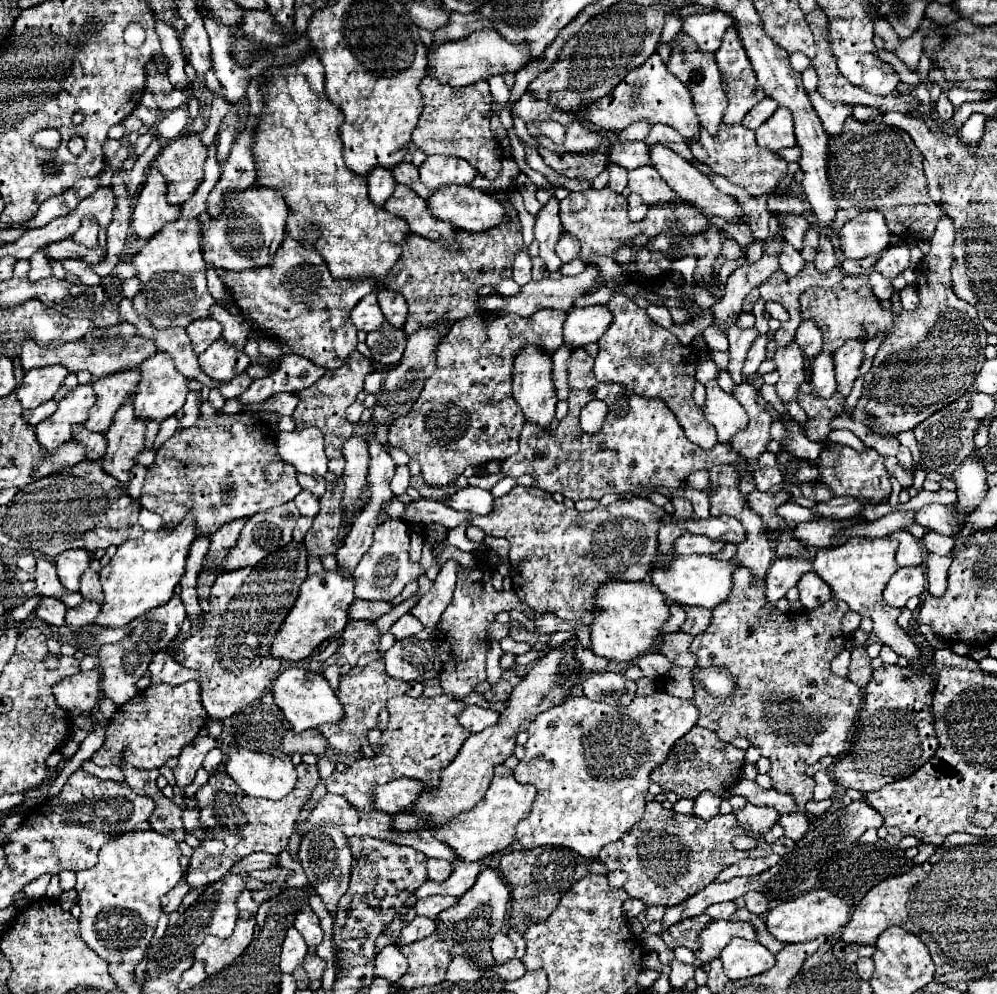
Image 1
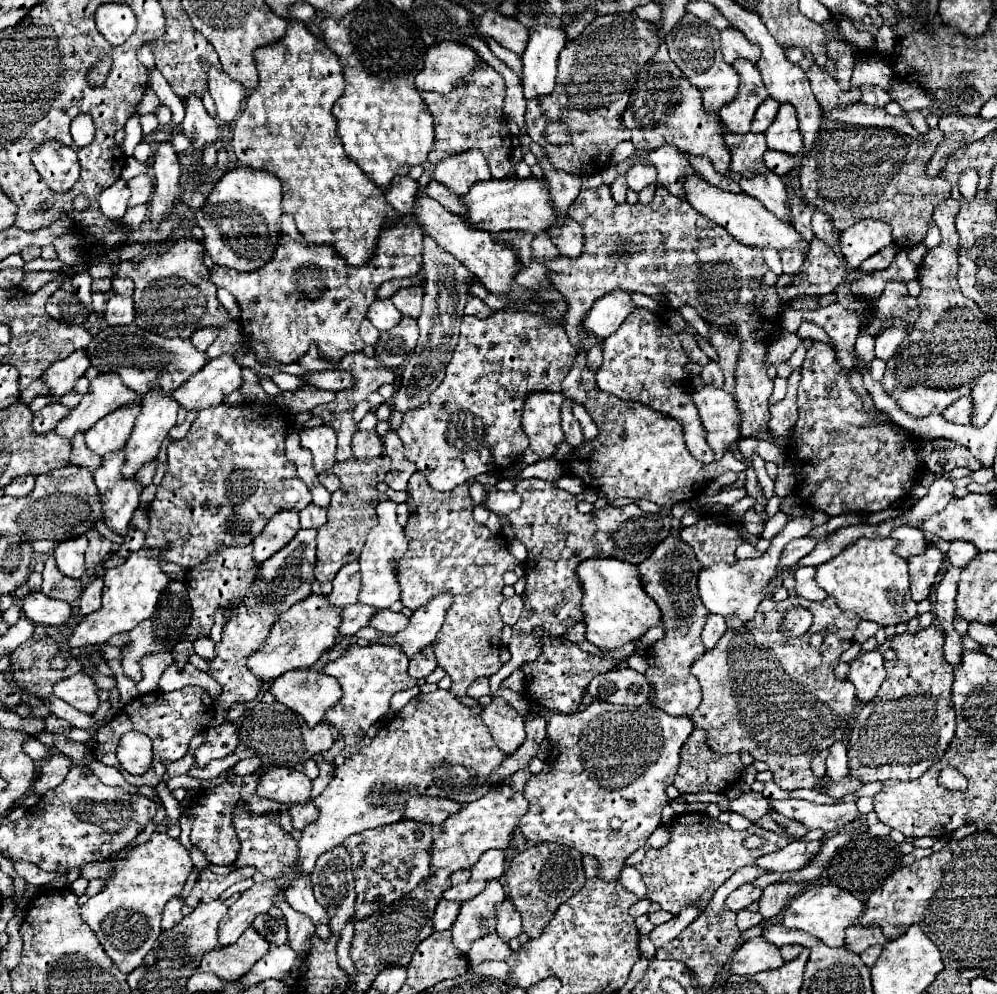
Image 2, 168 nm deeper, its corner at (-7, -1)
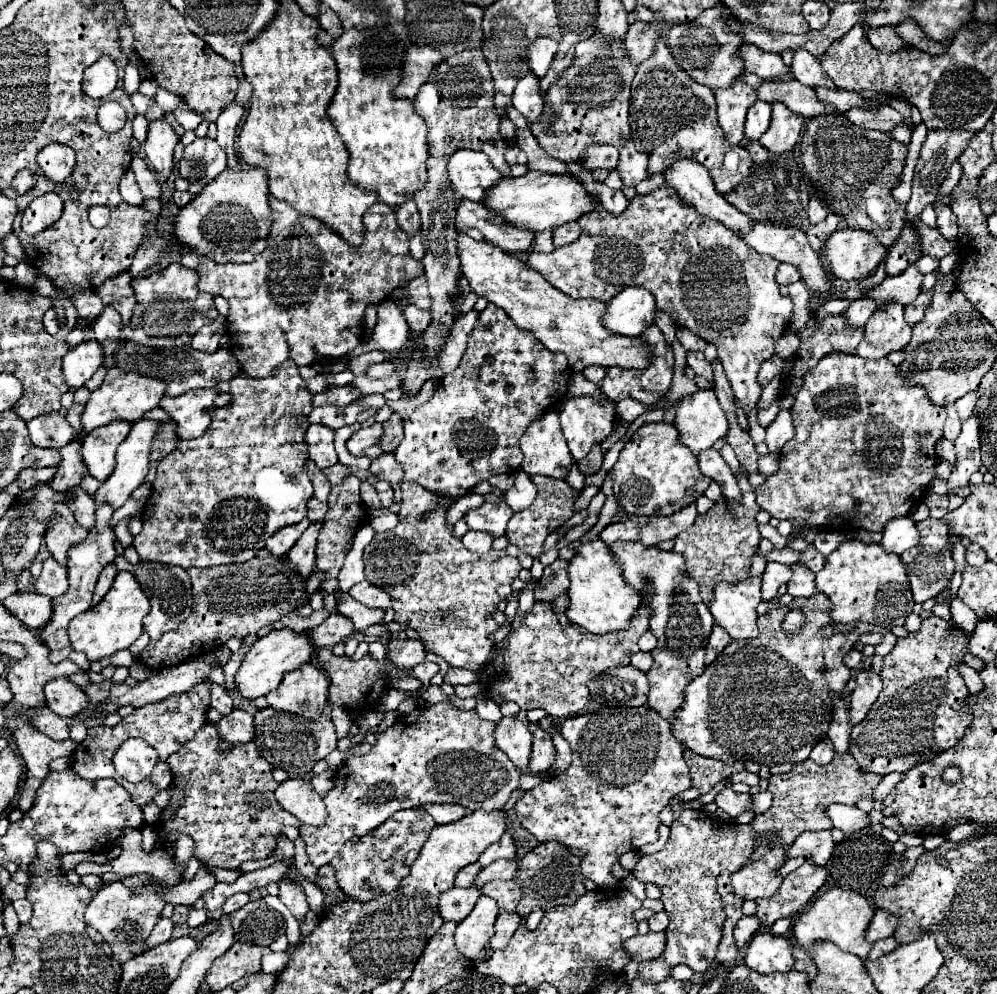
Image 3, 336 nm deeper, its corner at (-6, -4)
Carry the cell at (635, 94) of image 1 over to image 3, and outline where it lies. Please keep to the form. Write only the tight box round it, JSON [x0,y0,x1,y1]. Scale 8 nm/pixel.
[631,44,755,194]

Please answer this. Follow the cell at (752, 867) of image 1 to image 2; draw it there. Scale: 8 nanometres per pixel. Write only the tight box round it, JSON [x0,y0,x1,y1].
[756,839,820,871]

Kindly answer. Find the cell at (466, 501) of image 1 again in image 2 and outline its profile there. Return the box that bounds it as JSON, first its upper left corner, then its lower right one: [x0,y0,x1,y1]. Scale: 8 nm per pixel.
[484,491,522,515]

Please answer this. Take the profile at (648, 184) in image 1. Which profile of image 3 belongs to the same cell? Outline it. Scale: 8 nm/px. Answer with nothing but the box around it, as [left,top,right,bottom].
[617,140,649,186]

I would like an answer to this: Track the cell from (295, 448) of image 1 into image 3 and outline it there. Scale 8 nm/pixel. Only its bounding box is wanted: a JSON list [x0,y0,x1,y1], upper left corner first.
[305,424,337,470]

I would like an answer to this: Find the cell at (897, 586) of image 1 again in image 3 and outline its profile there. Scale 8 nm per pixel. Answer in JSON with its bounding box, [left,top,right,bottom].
[901,518,955,602]

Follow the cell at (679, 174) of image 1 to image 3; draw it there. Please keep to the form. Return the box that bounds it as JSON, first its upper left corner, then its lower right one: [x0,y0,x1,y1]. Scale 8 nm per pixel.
[735,220,833,296]

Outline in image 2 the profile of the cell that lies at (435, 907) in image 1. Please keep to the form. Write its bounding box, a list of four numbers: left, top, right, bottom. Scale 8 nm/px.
[444,881,488,901]

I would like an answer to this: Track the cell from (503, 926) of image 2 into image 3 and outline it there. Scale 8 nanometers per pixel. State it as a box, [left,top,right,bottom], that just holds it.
[483,880,521,912]

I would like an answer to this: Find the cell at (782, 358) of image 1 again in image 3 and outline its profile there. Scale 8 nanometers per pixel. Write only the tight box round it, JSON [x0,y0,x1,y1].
[765,410,795,452]

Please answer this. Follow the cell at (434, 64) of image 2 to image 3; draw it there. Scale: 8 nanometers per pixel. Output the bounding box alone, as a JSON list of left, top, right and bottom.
[395,46,443,100]

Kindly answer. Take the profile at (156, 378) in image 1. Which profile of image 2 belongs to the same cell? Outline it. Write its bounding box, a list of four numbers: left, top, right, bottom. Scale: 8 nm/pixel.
[122,389,180,479]

